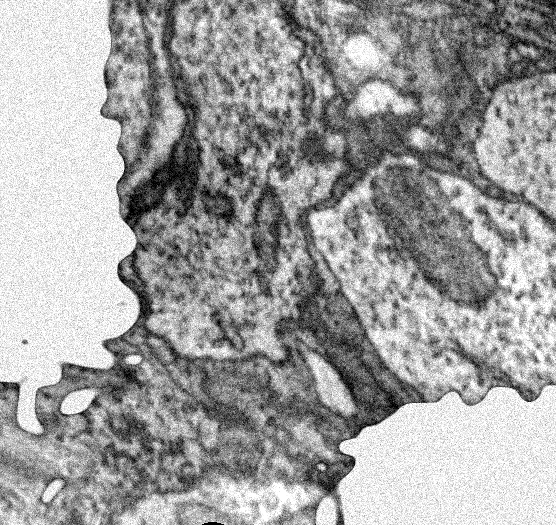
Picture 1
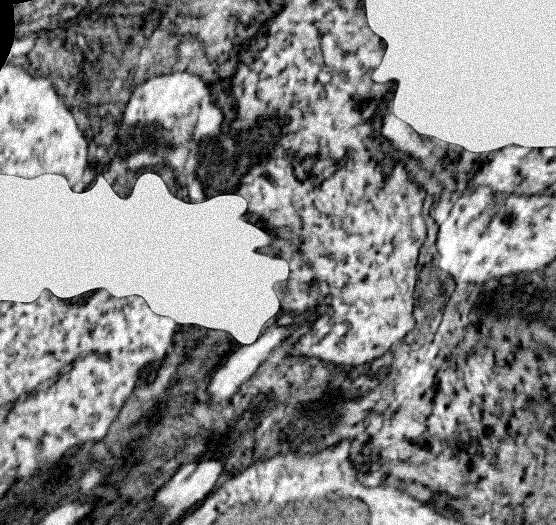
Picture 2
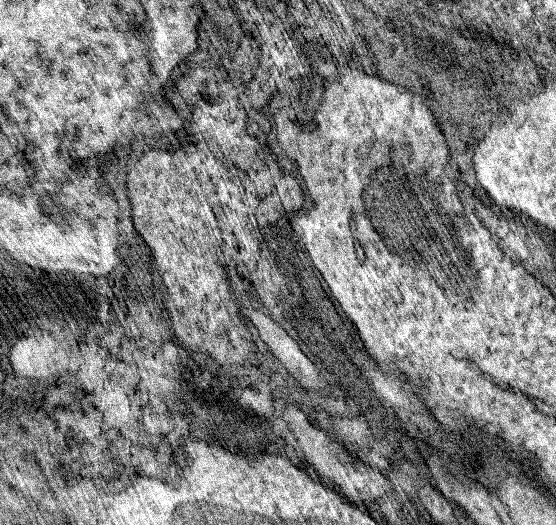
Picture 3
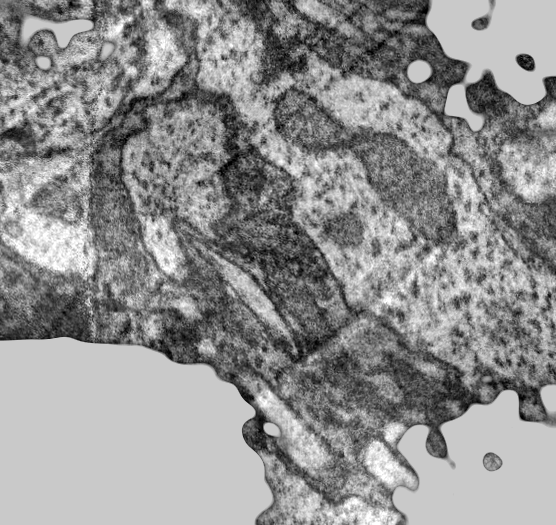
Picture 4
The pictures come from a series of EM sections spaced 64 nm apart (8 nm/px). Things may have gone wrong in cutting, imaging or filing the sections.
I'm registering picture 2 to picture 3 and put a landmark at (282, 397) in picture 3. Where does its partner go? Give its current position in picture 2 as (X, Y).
(278, 383)

